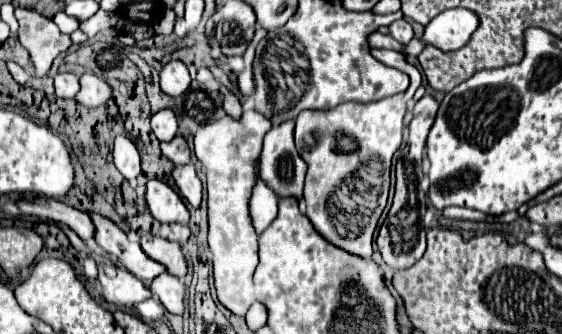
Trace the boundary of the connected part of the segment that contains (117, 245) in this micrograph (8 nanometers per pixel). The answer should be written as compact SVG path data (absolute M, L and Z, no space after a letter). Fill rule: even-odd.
M92 215L92 221L96 223L96 243L106 253L116 255L126 265L126 269L140 277L144 283L150 283L152 279L156 279L156 275L162 275L166 271L164 265L144 255L140 243L132 243L126 233L118 229L110 219L102 215Z

